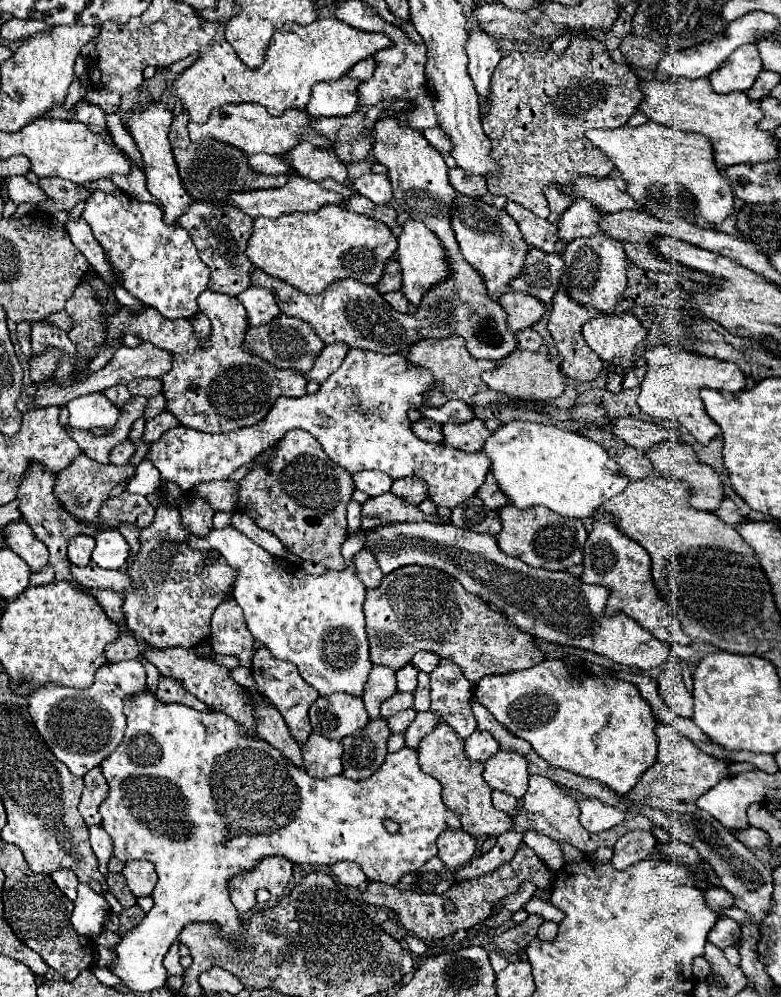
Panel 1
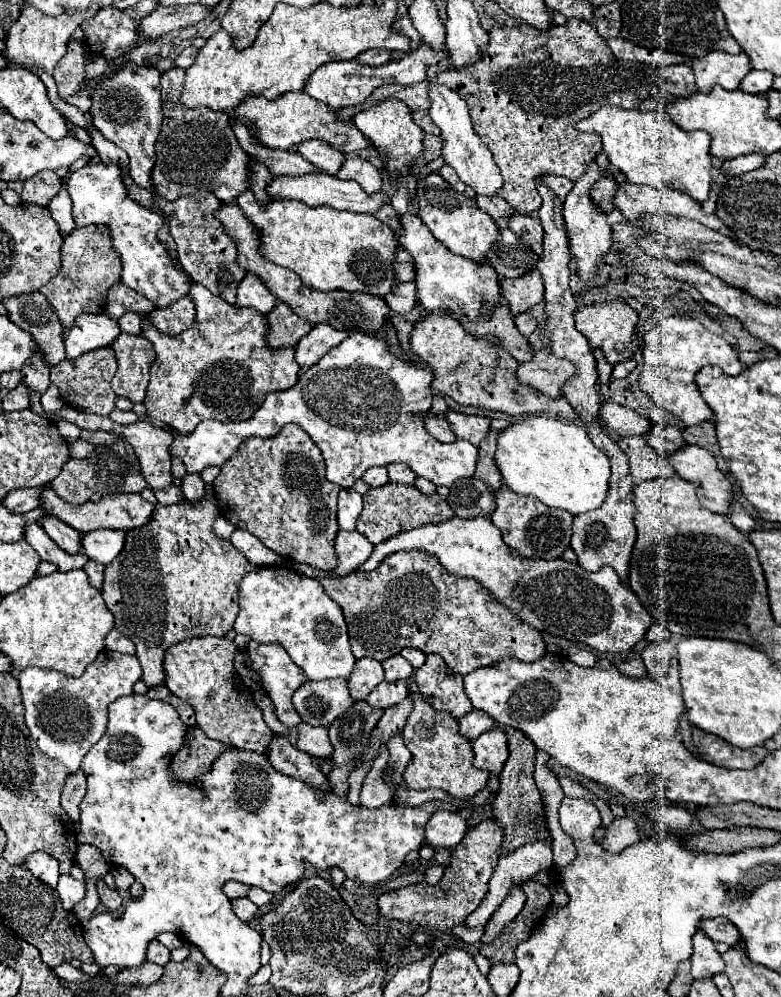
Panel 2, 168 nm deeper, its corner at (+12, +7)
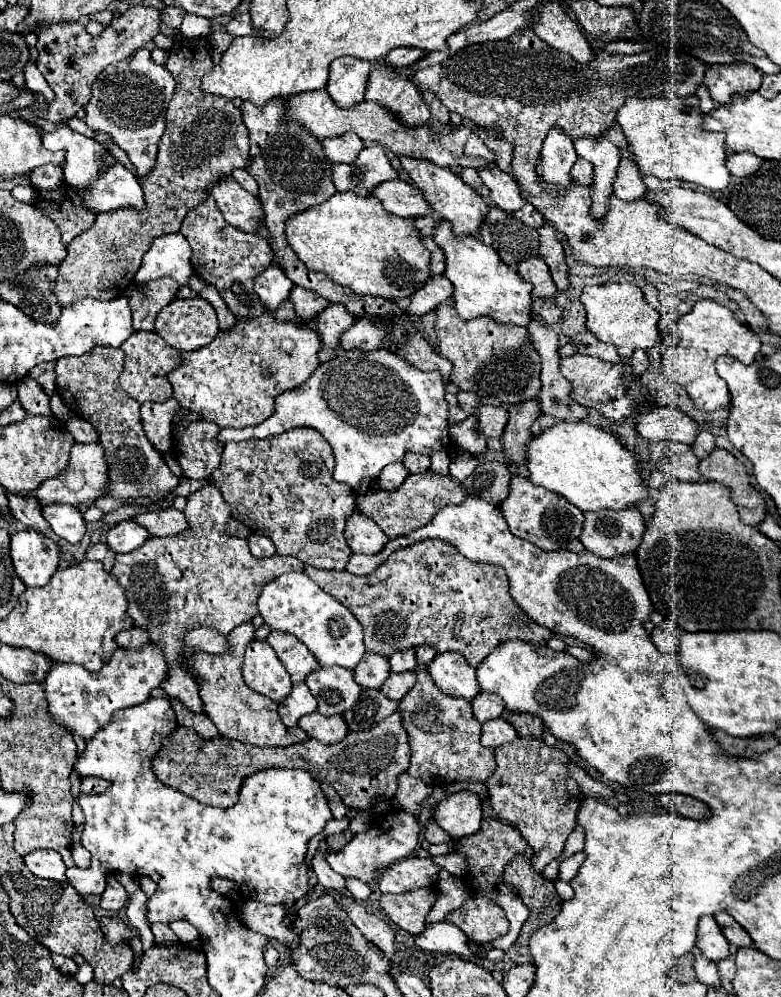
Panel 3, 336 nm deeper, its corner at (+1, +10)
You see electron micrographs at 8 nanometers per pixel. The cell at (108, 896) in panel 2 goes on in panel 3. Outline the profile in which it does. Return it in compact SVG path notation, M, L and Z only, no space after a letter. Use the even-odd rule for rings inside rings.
M108 875L106 879L106 889L100 895L100 907L104 911L112 911L118 913L124 905L128 903L128 895L124 891L124 887L120 885L120 881L114 875Z

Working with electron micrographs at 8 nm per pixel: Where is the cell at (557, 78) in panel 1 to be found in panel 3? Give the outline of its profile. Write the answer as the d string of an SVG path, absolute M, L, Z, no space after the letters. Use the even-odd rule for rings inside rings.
M534 31L512 35L500 43L476 43L450 55L446 61L420 69L414 83L420 91L432 91L450 109L482 127L496 127L514 145L514 175L520 189L540 195L536 165L540 147L552 127L564 127L572 139L580 135L602 135L614 125L616 113L628 97L648 99L670 91L690 97L704 81L708 65L700 59L668 49L648 49L636 55L604 55L596 49L596 59L584 67L572 63L568 55L548 47Z

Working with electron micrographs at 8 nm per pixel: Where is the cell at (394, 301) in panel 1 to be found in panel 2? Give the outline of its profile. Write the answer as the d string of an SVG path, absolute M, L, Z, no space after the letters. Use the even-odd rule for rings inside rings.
M407 282L407 284L395 284L391 288L389 294L383 296L383 300L387 302L387 306L395 312L395 314L405 314L409 312L417 298L415 298L415 290L413 290L413 282Z

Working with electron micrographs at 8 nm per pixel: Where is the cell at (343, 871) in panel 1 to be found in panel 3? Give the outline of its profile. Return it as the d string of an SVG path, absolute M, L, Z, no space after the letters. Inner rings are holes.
M346 879L346 889L350 891L350 895L354 897L354 899L368 899L368 895L370 895L370 887L366 885L366 883L362 883L362 881L358 881L358 879Z

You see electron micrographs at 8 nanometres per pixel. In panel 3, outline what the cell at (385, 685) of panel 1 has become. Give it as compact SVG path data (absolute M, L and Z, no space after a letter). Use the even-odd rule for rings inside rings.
M364 653L364 659L354 669L354 679L358 685L368 689L380 689L390 675L390 663L378 653Z

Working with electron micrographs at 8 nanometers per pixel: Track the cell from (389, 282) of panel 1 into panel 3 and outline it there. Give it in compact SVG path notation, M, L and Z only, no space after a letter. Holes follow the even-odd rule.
M424 237L422 243L424 243L424 247L432 253L432 261L430 261L430 271L432 271L432 275L444 275L444 271L446 271L444 251L432 241L432 237Z

